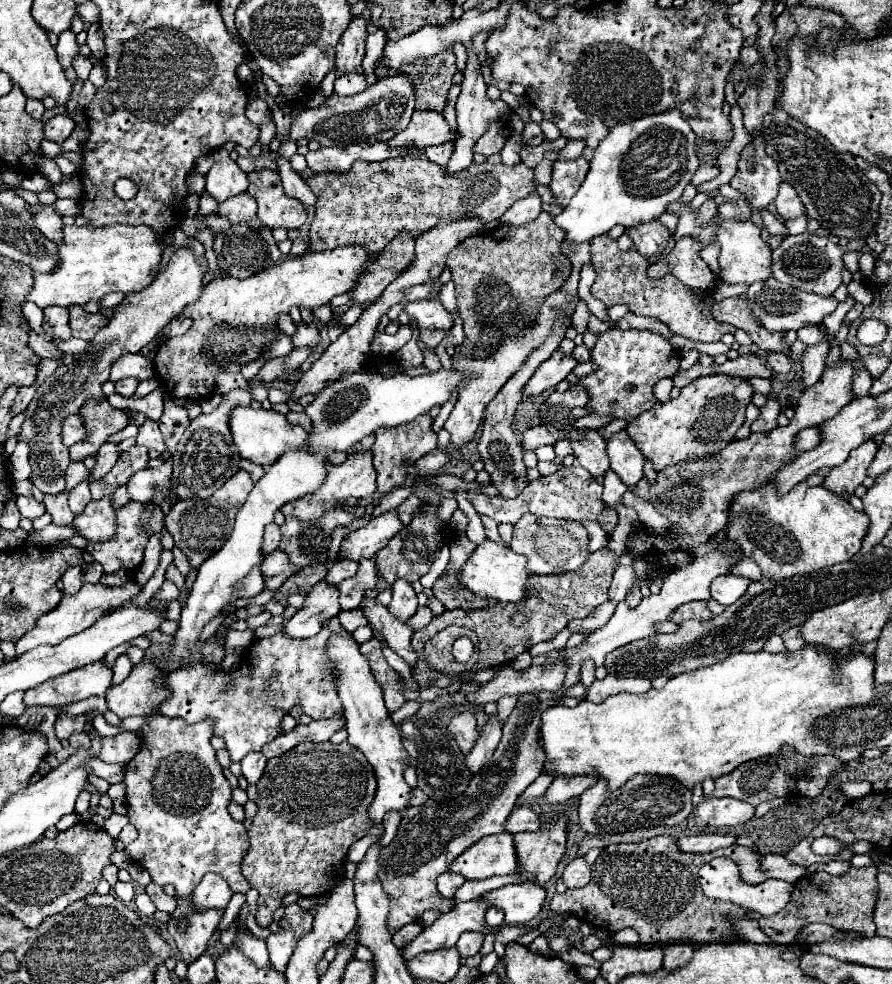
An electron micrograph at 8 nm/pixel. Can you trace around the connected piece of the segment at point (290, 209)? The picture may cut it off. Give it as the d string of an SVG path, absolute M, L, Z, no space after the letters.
M258 170L248 174L250 186L248 194L258 204L258 218L270 228L284 228L284 230L298 230L306 222L304 206L288 198L282 190L282 182L278 172L274 170Z

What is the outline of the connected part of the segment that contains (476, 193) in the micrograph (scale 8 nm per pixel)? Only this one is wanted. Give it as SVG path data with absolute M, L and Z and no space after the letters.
M426 156L356 162L342 176L314 174L306 182L316 194L316 216L308 234L310 250L316 252L352 244L380 252L400 232L416 238L440 224L440 220L460 220L460 216L480 216L480 220L492 222L516 200L536 190L534 170L524 164L512 168L488 162L470 164L464 172L448 176L444 166L432 164Z

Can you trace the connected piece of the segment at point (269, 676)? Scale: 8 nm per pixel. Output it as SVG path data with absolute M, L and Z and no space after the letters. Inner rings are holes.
M338 618L308 640L292 640L282 632L270 638L254 638L240 660L232 678L212 664L188 664L168 676L172 698L160 706L160 714L170 718L184 718L188 724L212 718L214 734L224 738L232 762L240 762L248 752L260 752L264 744L282 734L282 718L298 706L312 720L330 718L342 710L334 676L328 672L328 658L324 654L328 636L340 632ZM230 681L234 686L229 688Z

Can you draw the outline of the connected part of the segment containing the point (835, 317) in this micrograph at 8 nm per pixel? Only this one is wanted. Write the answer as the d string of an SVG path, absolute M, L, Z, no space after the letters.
M848 294L848 296L846 296L846 300L844 300L844 302L840 302L840 304L838 304L838 308L836 308L832 314L828 314L828 316L824 318L824 326L826 326L827 330L827 339L835 339L836 332L839 331L842 326L842 322L844 322L844 318L846 318L846 312L854 306L854 302L856 302L856 300Z

